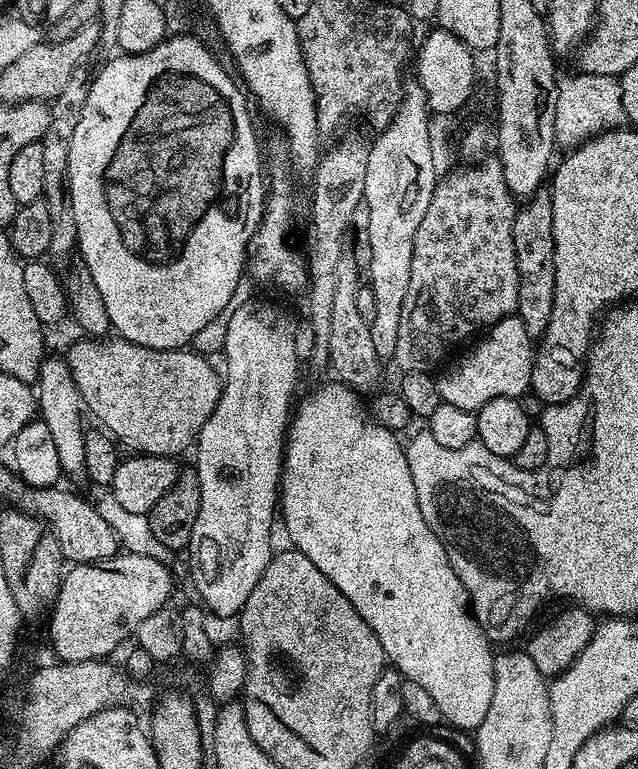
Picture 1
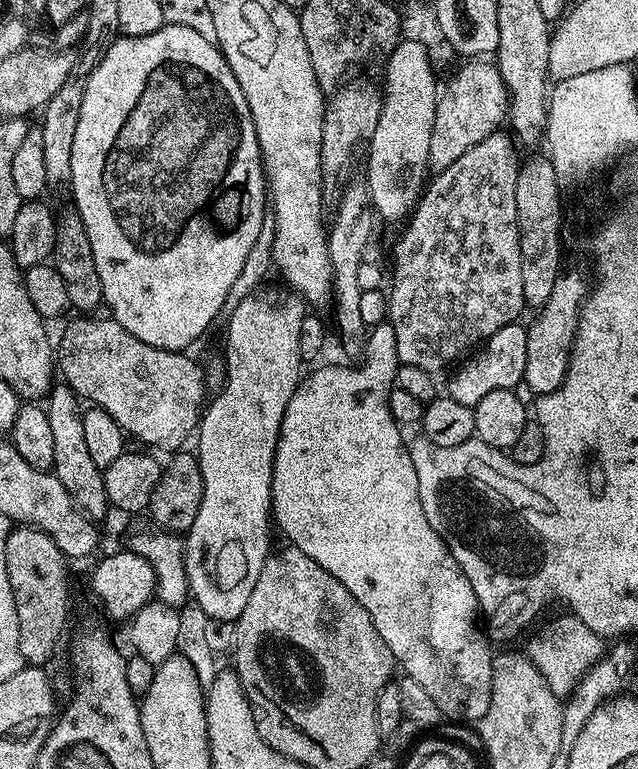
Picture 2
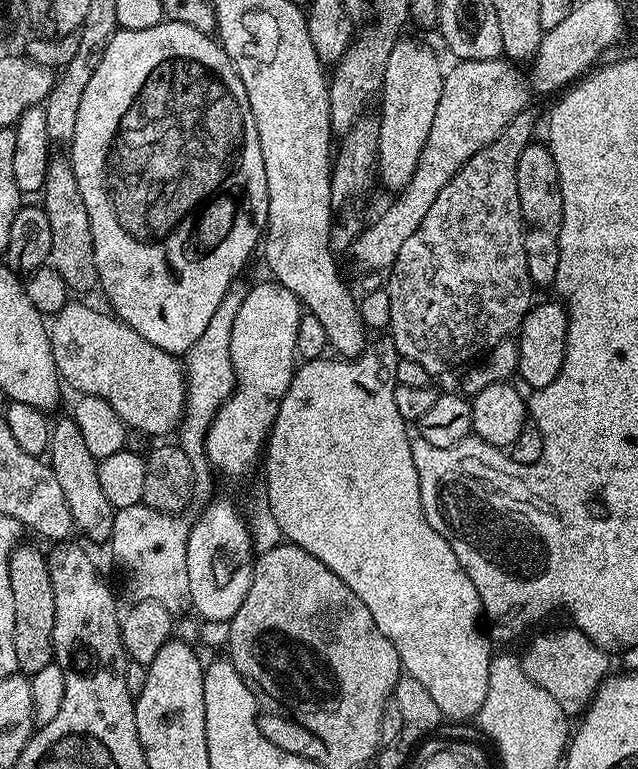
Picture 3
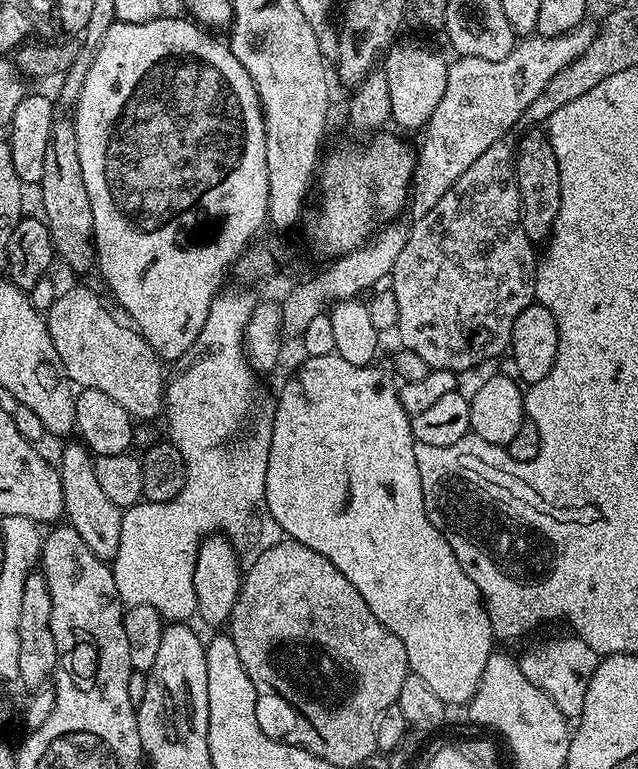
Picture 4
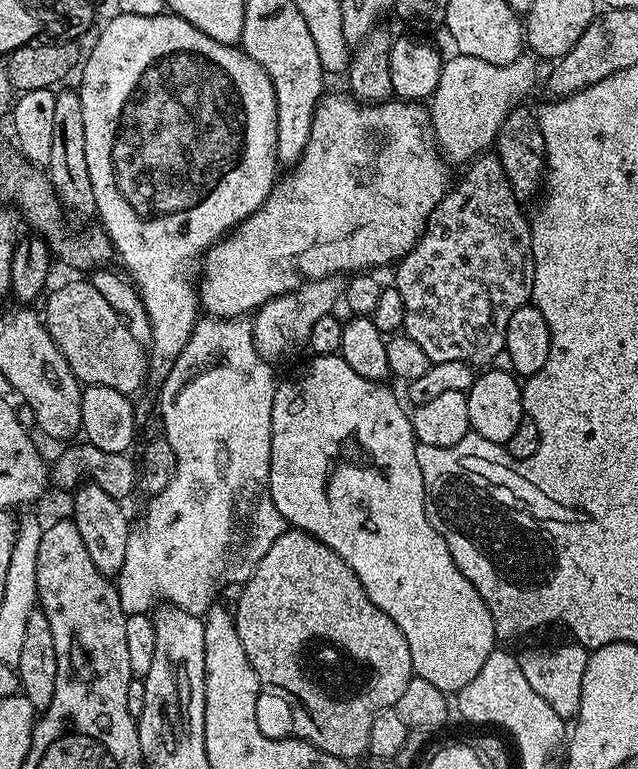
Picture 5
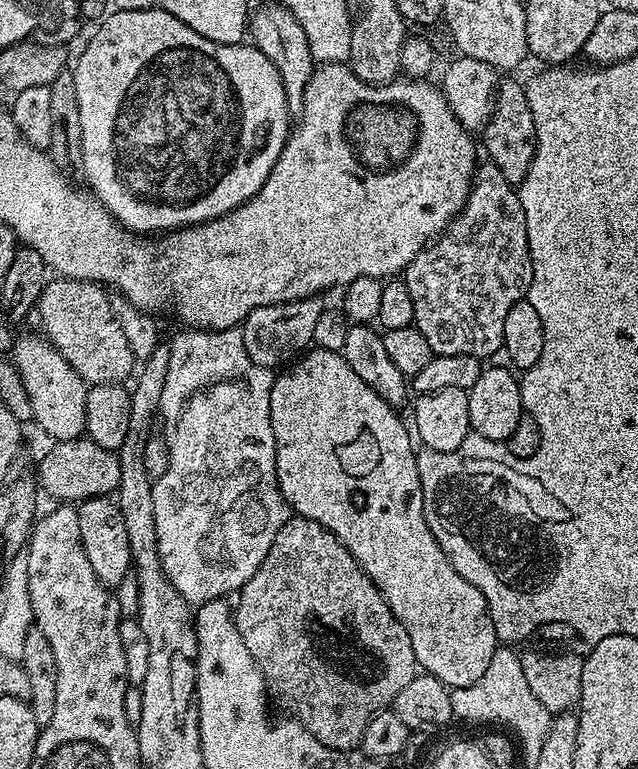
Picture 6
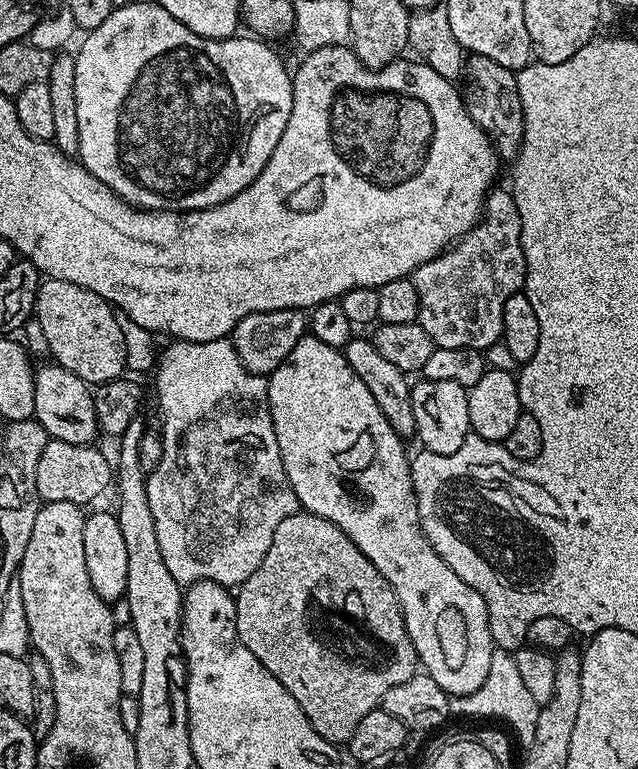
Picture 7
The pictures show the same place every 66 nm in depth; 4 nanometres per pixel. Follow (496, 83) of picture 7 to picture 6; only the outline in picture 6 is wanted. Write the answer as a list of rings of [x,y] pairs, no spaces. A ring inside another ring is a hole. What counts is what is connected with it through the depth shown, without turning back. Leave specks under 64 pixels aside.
[[[516,80],[499,81],[496,94],[492,102],[492,113],[484,124],[482,135],[482,152],[498,170],[502,170],[502,178],[514,186],[526,178],[526,170],[530,170],[530,162],[534,158],[536,149],[536,131],[534,130],[534,114],[530,114],[530,102],[524,93],[525,85]]]

